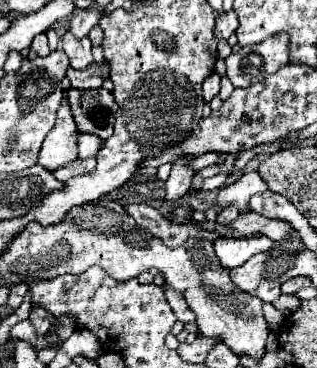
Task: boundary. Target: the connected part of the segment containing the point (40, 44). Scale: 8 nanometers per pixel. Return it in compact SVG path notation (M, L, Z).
M37 34L31 42L31 50L37 52L37 56L47 56L51 50L47 46L47 36L45 34Z

